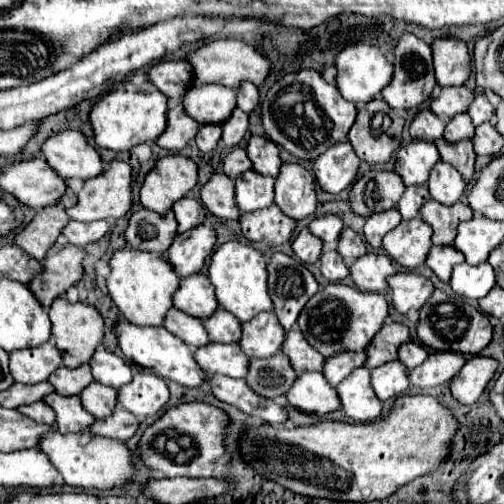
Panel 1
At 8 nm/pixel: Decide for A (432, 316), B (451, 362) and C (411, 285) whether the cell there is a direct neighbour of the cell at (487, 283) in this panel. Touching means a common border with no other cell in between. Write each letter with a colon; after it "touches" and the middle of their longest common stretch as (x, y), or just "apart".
A: touches (462, 297)
B: apart
C: apart

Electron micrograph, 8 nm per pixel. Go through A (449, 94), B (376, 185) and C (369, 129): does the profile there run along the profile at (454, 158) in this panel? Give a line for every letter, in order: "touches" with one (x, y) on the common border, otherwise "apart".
A: apart
B: apart
C: apart

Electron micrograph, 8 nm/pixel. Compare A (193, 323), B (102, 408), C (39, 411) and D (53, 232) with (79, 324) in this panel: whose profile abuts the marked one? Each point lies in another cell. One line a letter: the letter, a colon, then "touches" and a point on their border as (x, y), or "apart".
A: apart
B: apart
C: apart
D: apart

